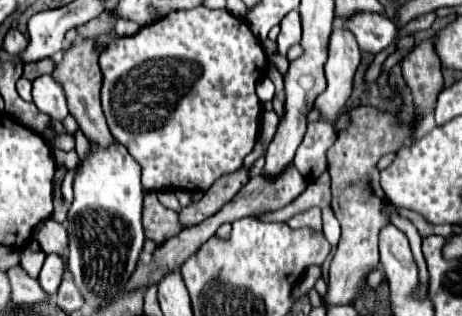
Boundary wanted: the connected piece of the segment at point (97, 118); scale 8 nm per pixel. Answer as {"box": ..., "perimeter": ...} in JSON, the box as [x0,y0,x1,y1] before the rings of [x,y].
{"box":[53,40,115,148],"perimeter":[[[81,40],[81,42],[73,42],[73,46],[69,50],[65,50],[63,60],[57,64],[57,72],[53,72],[53,76],[57,76],[57,80],[61,82],[65,96],[67,96],[67,106],[69,112],[77,118],[81,132],[85,134],[85,138],[99,146],[99,148],[109,148],[115,144],[115,138],[111,136],[103,110],[101,110],[101,100],[99,100],[99,90],[101,90],[101,70],[97,64],[101,48],[97,48],[95,40]]]}

